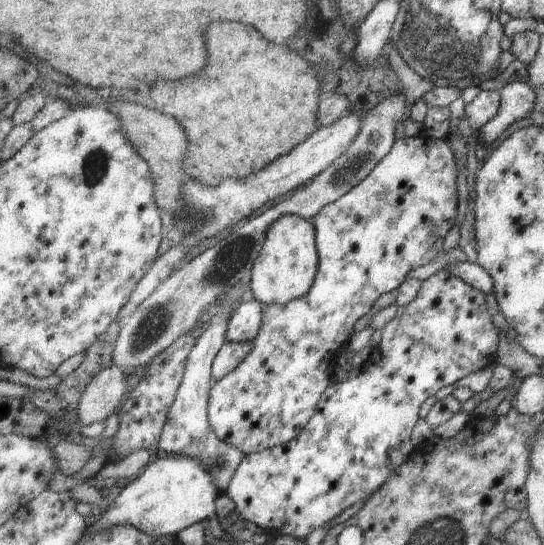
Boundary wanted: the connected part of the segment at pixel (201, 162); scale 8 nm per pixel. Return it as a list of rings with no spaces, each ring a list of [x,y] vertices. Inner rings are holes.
[[[215,23],[215,27],[207,31],[207,43],[207,67],[199,75],[181,81],[159,79],[159,83],[151,87],[155,105],[151,99],[149,104],[156,111],[175,115],[175,119],[187,127],[187,135],[191,135],[187,173],[197,179],[203,177],[207,185],[219,185],[223,179],[247,177],[257,169],[269,167],[271,161],[290,154],[295,147],[310,139],[321,128],[318,113],[325,92],[311,65],[299,53],[267,41],[255,27],[241,23]]]

